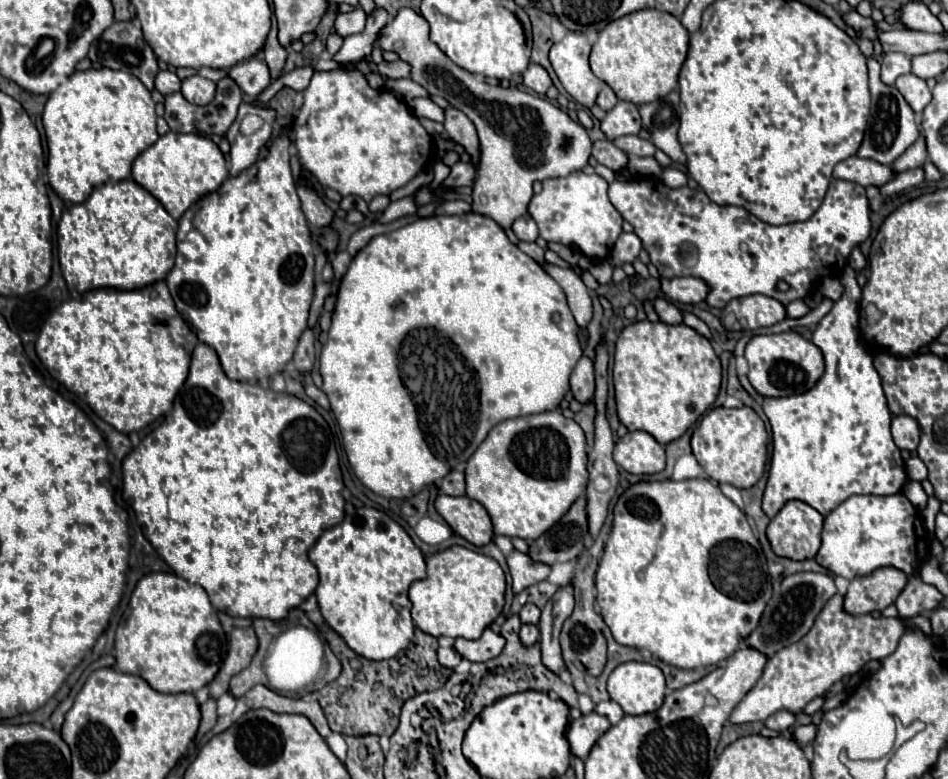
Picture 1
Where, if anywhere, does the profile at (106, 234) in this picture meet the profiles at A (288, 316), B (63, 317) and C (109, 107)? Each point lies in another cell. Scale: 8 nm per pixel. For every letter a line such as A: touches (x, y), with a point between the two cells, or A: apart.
A: touches (174, 260)
B: touches (122, 290)
C: touches (97, 186)

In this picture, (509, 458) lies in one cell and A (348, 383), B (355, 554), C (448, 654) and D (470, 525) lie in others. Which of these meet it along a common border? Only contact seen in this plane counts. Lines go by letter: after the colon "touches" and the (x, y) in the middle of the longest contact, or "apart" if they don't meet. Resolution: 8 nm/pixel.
A: touches (500, 422)
B: apart
C: apart
D: touches (484, 510)

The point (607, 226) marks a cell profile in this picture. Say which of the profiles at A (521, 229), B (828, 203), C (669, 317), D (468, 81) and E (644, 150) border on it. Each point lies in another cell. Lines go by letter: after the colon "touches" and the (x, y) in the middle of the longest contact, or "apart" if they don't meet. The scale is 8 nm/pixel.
A: touches (535, 223)
B: touches (612, 203)
C: apart
D: touches (562, 176)
E: apart

